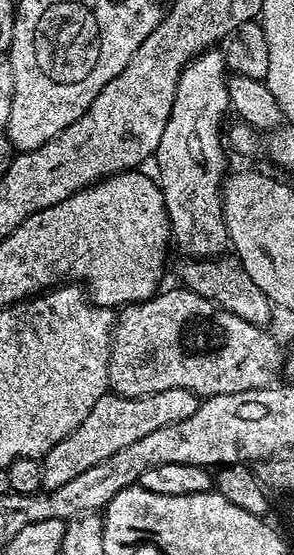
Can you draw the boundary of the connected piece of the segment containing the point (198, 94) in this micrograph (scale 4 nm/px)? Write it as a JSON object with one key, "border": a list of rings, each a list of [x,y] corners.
{"border":[[[215,48],[198,55],[194,61],[182,69],[182,75],[176,88],[174,107],[170,113],[168,124],[164,128],[164,136],[160,136],[156,163],[158,162],[157,181],[162,187],[166,200],[166,212],[172,223],[172,238],[186,256],[198,260],[214,260],[225,250],[231,249],[229,228],[226,226],[226,211],[224,209],[224,183],[227,181],[226,154],[224,145],[224,126],[222,121],[226,114],[231,113],[230,97],[226,87],[228,63],[221,49]]]}

